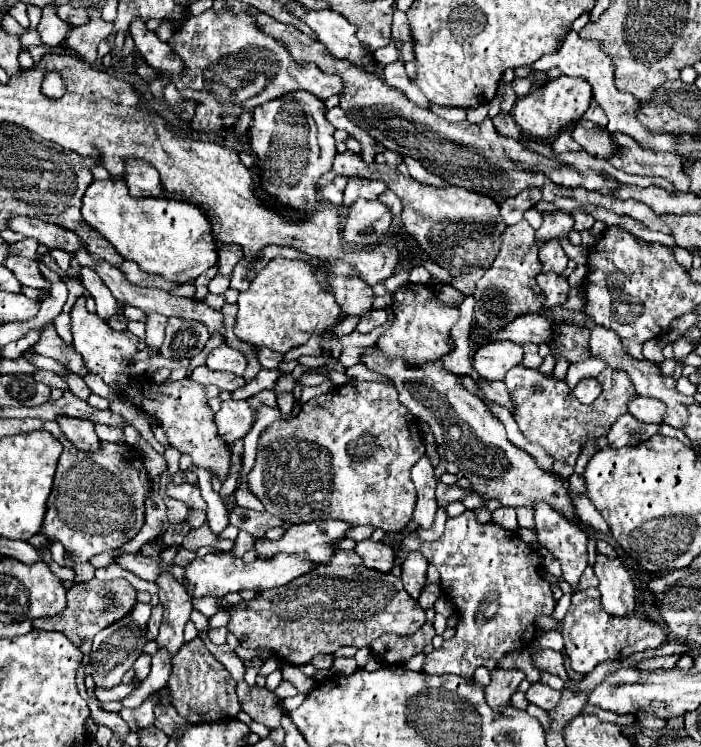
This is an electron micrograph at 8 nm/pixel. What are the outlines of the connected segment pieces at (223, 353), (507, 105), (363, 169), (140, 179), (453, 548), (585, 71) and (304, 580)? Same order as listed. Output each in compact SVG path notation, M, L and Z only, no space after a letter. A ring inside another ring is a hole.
M227 344L219 346L219 348L213 348L209 354L207 354L207 362L205 362L207 368L214 371L227 371L237 374L237 376L243 376L247 364L245 364L245 356L233 348L229 348Z
M503 84L503 86L499 86L499 90L497 90L497 98L501 100L501 110L503 110L503 112L511 112L513 104L517 102L517 96L515 96L511 84Z
M349 150L335 156L333 168L325 176L321 176L319 186L329 184L335 176L347 176L347 178L361 176L361 178L383 180L389 186L389 190L393 190L403 200L401 218L407 234L417 242L421 250L429 254L429 258L433 258L441 268L451 272L451 276L455 278L453 286L461 290L465 296L473 292L475 282L483 276L485 268L481 264L495 260L497 246L501 246L501 236L507 224L501 220L499 204L493 198L455 186L437 188L437 186L421 184L413 178L405 178L395 166L363 164L363 160ZM455 260L471 260L471 264L465 264L459 270L455 270Z
M125 158L123 162L125 162L123 180L125 180L131 196L143 198L143 196L161 196L163 194L157 170L147 160Z
M465 510L461 516L447 520L443 536L435 542L423 542L413 532L393 546L397 544L401 544L397 562L407 552L417 550L429 564L437 566L443 592L461 614L457 634L425 658L423 672L427 674L457 674L469 680L479 666L491 670L503 654L523 650L529 642L531 646L537 631L537 614L553 614L555 600L551 586L537 572L539 554L531 554L531 548L515 532L495 522L479 522L473 510Z
M569 32L563 46L559 48L559 52L555 52L553 56L545 56L541 60L537 60L535 64L531 64L531 68L534 71L551 70L551 68L559 68L565 76L579 76L579 78L585 78L591 86L593 86L593 98L595 102L599 104L599 108L607 114L609 118L609 126L607 130L609 132L625 132L629 134L633 140L637 140L639 144L649 144L649 148L657 148L657 150L665 150L665 152L673 152L675 154L675 148L673 144L677 144L675 140L675 134L653 134L653 132L647 132L643 128L643 124L639 124L637 120L637 106L639 102L625 94L625 92L617 92L615 84L613 84L613 72L615 72L615 64L611 60L611 56L601 48L601 42L595 42L595 40L585 40L581 38L577 32Z
M339 550L337 556L333 556L331 562L321 564L317 572L309 572L309 576L301 576L301 580L293 580L293 584L287 584L285 588L263 592L253 602L243 602L233 606L229 620L229 632L233 632L243 648L251 650L269 650L283 664L301 666L311 662L317 654L333 654L341 646L355 646L363 648L369 646L375 638L379 638L385 632L393 632L399 636L409 636L421 628L425 622L425 610L419 606L417 600L413 600L401 580L393 574L381 574L365 568L355 552Z

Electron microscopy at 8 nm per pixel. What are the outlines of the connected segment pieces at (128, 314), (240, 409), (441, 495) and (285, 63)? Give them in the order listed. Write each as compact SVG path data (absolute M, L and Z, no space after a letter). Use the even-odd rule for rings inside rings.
M127 304L123 307L123 316L128 321L142 321L144 323L147 321L147 316L142 310Z
M225 400L221 402L219 412L215 412L215 424L219 428L219 436L227 444L233 444L235 440L245 438L245 434L251 430L255 424L255 412L249 402Z
M437 484L437 490L435 490L435 498L437 498L437 504L441 508L445 508L449 502L455 502L455 500L461 500L463 496L467 496L469 492L467 490L461 490L459 486L447 486L447 484Z
M209 8L203 14L191 16L183 24L179 24L173 36L169 38L169 46L183 58L185 72L181 75L161 76L159 80L153 82L151 94L155 102L161 104L161 100L157 100L157 92L161 92L161 88L169 82L173 82L176 88L185 94L199 94L197 116L193 116L193 124L189 124L189 130L221 132L221 124L217 124L217 120L221 120L223 114L233 112L235 116L241 116L243 112L249 112L249 108L255 108L267 100L275 100L277 96L283 96L285 92L293 92L293 90L309 90L321 100L327 100L329 96L341 96L343 92L343 84L339 76L325 74L313 62L295 62L289 50L279 40L259 30L255 16L251 16L249 12L233 12L231 8L221 8L221 10ZM225 56L231 56L231 62L217 64L217 60L225 60ZM253 78L255 84L265 82L267 86L265 92L257 92L257 96L249 100L249 108L235 106L235 104L221 104L213 94L209 94L207 88L207 86L249 86L249 80Z

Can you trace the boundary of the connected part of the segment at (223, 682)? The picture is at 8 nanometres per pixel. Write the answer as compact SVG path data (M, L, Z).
M199 638L185 644L171 660L171 674L167 682L167 688L171 692L171 704L175 706L177 714L185 718L189 724L235 718L241 712L235 686L237 682L231 678L225 666L205 648L205 644Z

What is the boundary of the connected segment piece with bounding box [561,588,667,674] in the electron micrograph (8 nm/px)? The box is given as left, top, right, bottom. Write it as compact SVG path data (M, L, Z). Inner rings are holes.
M597 588L573 594L571 608L561 622L561 634L565 640L565 652L571 660L571 668L581 674L591 672L597 664L605 660L625 660L633 652L659 648L667 640L659 608L655 604L653 606L639 604L639 608L635 608L627 616L611 616L601 608L601 594Z

